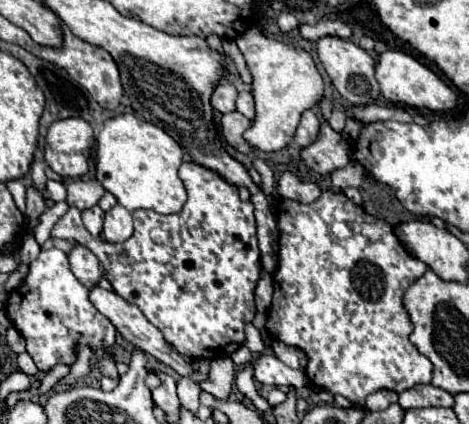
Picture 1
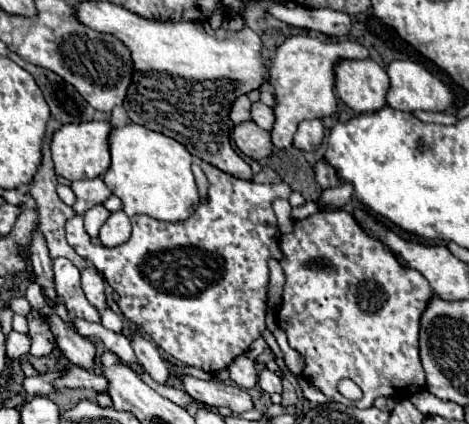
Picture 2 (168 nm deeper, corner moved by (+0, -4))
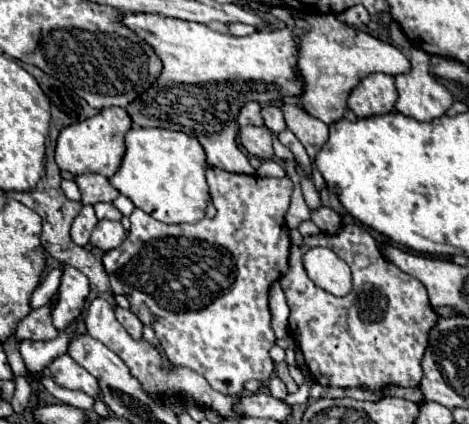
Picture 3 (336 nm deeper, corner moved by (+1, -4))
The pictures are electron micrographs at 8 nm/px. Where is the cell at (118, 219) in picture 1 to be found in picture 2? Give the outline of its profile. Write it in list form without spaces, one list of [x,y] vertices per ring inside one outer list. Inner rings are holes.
[[[123,210],[113,212],[99,230],[99,240],[103,246],[119,246],[127,242],[129,236],[131,236],[131,220]]]

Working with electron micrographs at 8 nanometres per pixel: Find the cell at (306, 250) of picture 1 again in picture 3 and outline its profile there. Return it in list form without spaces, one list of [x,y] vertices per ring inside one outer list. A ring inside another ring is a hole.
[[[346,224],[336,234],[306,236],[302,246],[290,248],[290,270],[280,278],[280,284],[290,306],[290,336],[302,350],[306,368],[314,382],[332,388],[368,390],[382,390],[386,386],[408,388],[420,384],[420,360],[428,344],[428,332],[436,324],[438,314],[432,310],[432,306],[428,306],[428,292],[424,290],[424,284],[416,282],[416,278],[412,278],[410,274],[404,274],[398,266],[392,266],[392,262],[388,262],[380,254],[376,240],[364,226]],[[312,246],[330,246],[352,268],[352,292],[348,296],[332,296],[330,292],[316,288],[314,282],[308,278],[306,270],[302,268],[302,252],[310,250]]]

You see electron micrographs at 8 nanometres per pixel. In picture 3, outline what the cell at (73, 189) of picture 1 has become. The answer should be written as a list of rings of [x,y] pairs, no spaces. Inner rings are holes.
[[[86,174],[76,176],[76,184],[82,192],[82,204],[98,204],[98,202],[112,202],[120,192],[110,186],[106,176],[100,174]]]

